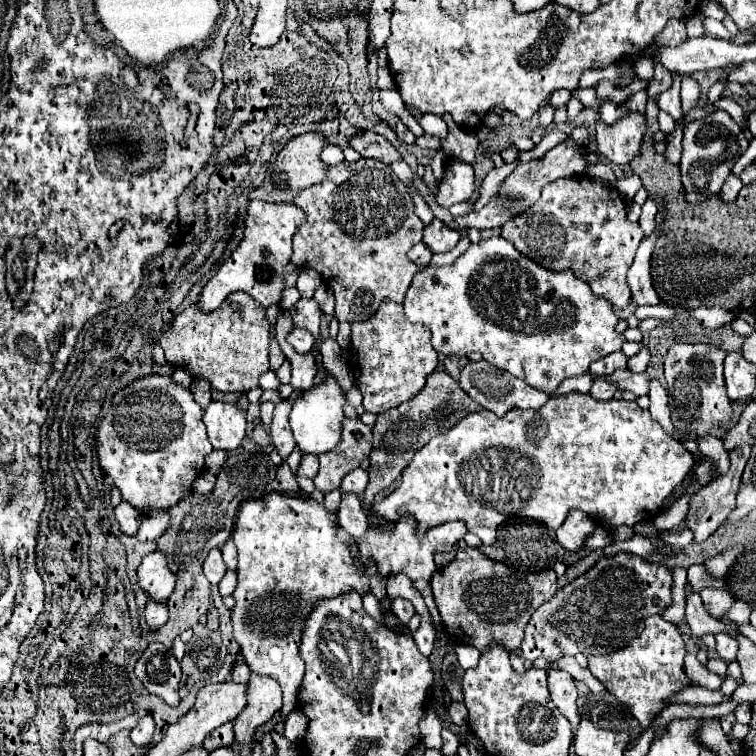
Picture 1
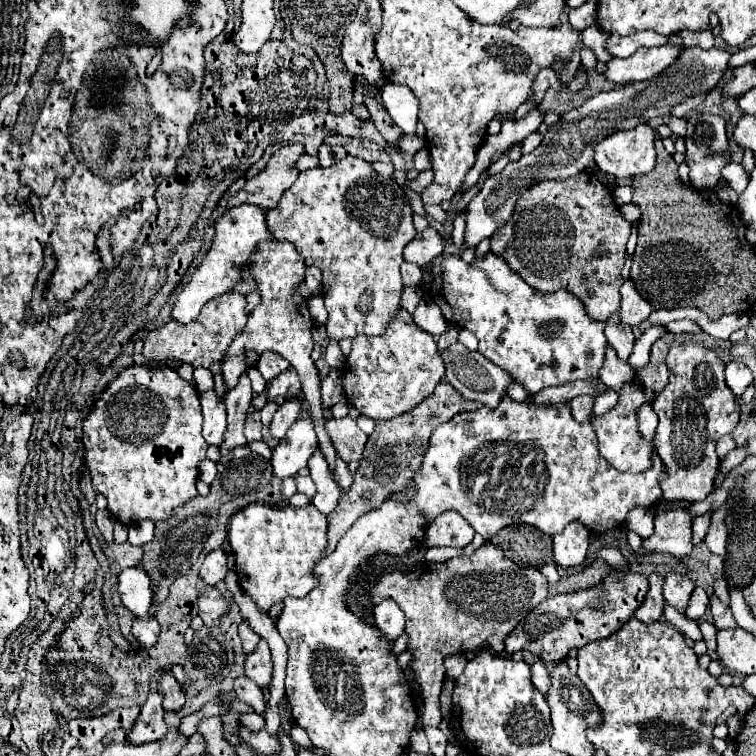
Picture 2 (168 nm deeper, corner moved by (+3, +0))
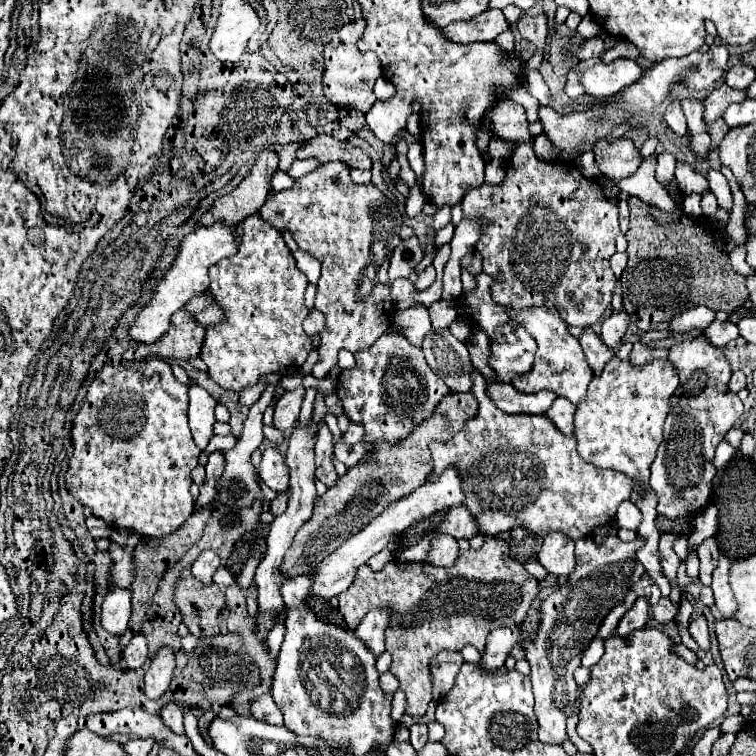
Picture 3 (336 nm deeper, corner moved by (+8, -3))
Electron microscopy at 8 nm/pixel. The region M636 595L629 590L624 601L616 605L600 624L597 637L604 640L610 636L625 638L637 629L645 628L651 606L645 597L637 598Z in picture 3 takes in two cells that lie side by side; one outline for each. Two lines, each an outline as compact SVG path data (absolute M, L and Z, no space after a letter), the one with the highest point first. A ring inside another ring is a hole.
M629 590L629 592L626 594L626 597L624 598L624 601L616 605L616 608L612 609L612 611L610 611L607 617L603 620L603 624L600 624L597 637L605 640L607 637L613 636L618 622L622 620L624 614L630 610L630 608L634 605L634 602L637 600L636 595L637 594L634 591Z
M645 597L637 598L634 605L624 614L622 620L618 622L613 636L628 637L630 633L637 629L645 628L647 619L649 619L649 609L651 608L649 601Z

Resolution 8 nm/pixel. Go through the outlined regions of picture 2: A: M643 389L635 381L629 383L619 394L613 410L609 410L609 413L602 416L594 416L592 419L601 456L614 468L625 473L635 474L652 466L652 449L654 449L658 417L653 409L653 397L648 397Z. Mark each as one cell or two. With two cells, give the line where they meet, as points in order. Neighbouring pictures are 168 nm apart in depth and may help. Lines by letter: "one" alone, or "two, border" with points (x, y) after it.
A: two, border (651, 403), (643, 403), (633, 415), (637, 432), (652, 444)

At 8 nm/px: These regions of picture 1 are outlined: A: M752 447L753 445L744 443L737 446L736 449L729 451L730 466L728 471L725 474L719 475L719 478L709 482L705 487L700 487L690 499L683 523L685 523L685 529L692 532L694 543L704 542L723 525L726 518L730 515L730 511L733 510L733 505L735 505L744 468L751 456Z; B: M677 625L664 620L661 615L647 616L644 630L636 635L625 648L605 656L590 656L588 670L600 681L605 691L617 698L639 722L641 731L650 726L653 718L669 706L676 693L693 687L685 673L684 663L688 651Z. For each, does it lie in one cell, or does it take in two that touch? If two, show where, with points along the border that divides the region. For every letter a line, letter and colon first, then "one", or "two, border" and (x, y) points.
A: one
B: one

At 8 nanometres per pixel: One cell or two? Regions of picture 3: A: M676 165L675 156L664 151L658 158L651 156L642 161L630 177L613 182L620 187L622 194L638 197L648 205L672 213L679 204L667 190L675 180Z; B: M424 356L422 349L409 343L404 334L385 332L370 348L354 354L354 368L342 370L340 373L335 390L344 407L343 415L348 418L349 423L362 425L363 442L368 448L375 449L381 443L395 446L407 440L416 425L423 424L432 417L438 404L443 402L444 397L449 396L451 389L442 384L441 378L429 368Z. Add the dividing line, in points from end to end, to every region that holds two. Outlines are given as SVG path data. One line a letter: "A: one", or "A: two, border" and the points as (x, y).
A: two, border (657, 158), (654, 177), (660, 185), (667, 189)
B: one

